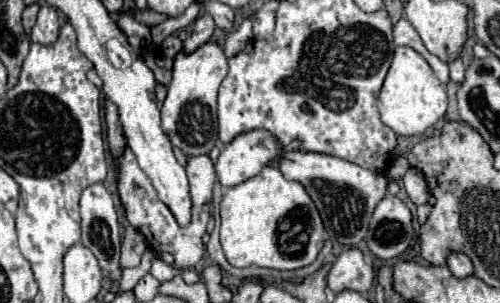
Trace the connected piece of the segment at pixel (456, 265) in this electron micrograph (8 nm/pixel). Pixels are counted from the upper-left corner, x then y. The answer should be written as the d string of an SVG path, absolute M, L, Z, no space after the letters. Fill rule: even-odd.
M456 251L450 253L448 267L454 273L454 277L458 277L458 279L464 279L464 277L468 277L468 275L474 273L474 265L472 265L470 257L464 255L464 253L456 253Z

